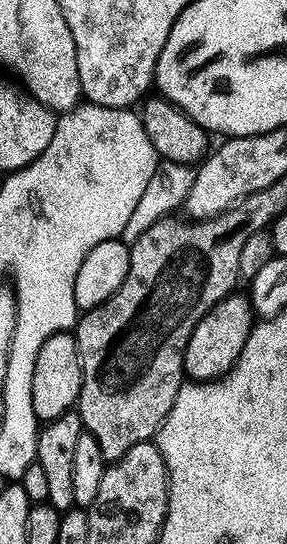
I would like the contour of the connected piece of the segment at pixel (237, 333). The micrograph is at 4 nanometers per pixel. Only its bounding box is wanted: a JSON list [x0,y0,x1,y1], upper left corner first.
[185,293,255,383]

